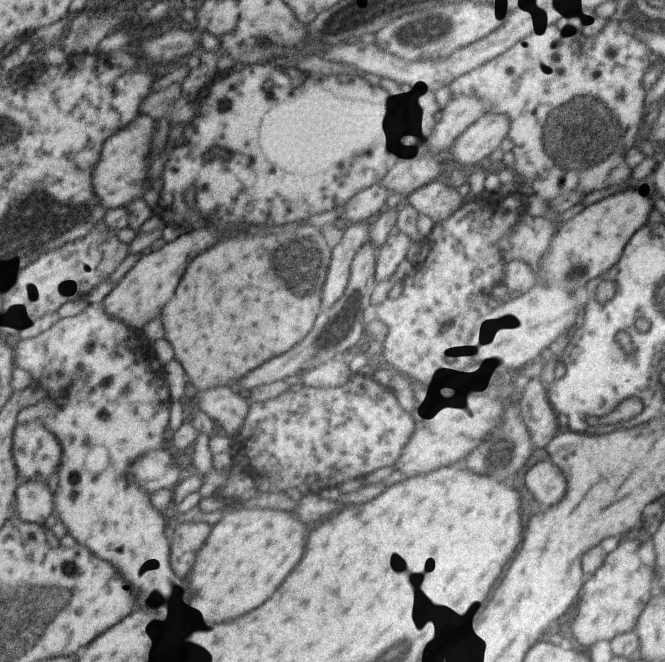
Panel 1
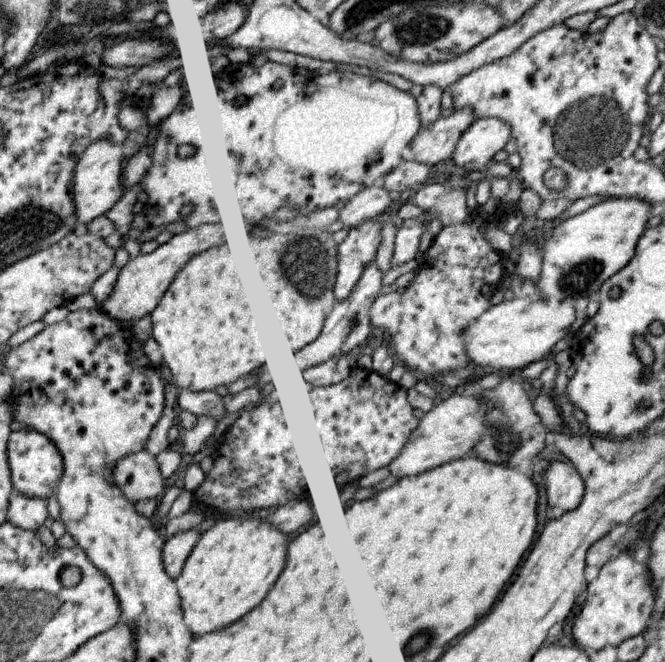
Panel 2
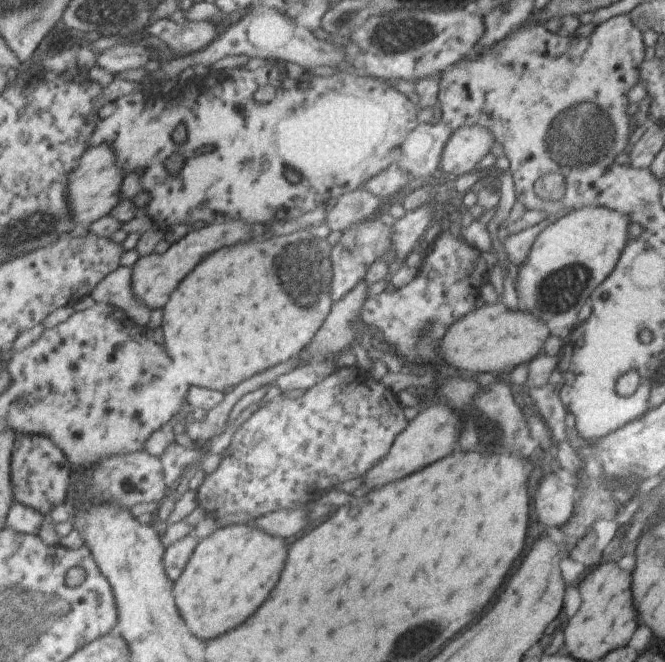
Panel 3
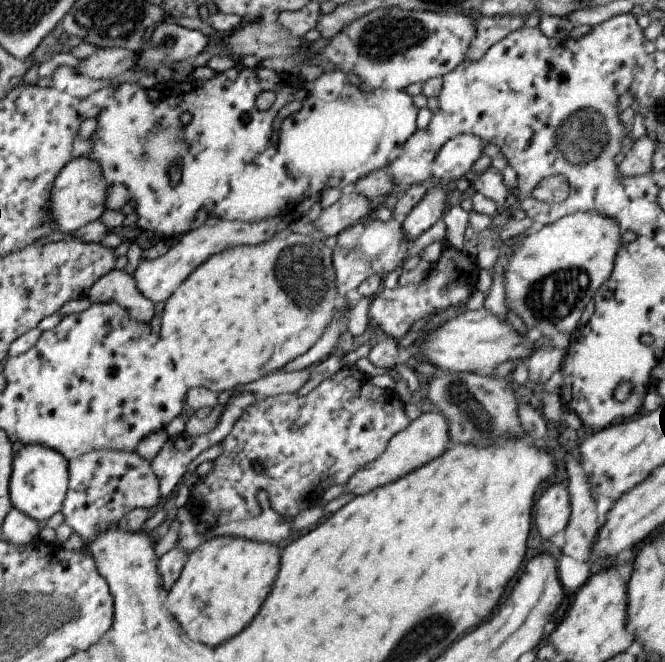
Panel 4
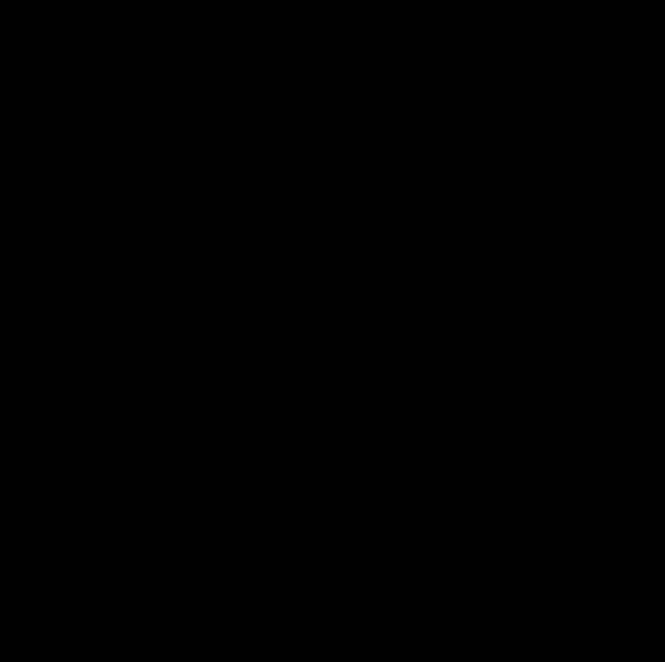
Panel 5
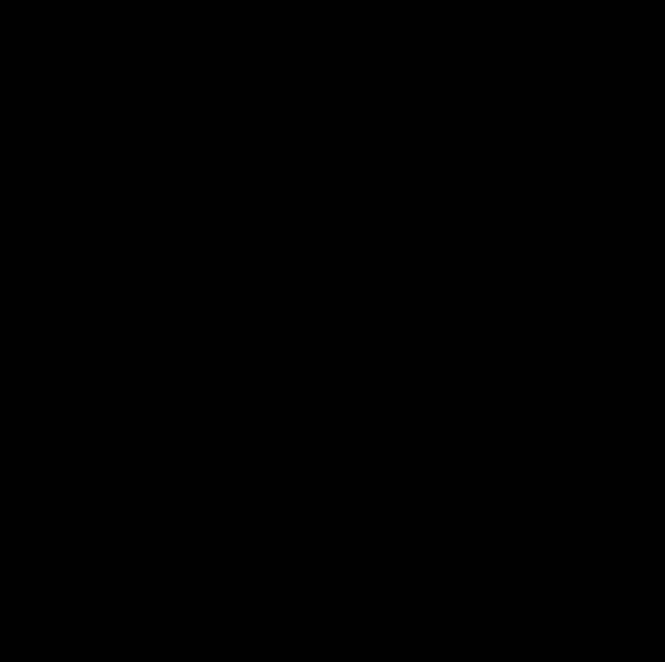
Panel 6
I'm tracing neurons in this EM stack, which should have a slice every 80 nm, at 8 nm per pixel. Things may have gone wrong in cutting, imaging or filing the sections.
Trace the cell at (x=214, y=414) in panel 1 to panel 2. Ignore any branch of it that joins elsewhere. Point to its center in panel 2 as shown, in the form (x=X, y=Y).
(x=200, y=403)

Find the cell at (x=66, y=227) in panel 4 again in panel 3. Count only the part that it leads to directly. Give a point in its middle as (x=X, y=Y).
(x=96, y=189)

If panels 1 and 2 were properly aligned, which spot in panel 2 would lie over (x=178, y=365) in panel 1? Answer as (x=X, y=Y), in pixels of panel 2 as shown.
(x=167, y=368)

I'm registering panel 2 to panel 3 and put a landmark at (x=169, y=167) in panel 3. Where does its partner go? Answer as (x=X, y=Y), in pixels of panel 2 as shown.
(x=159, y=170)

